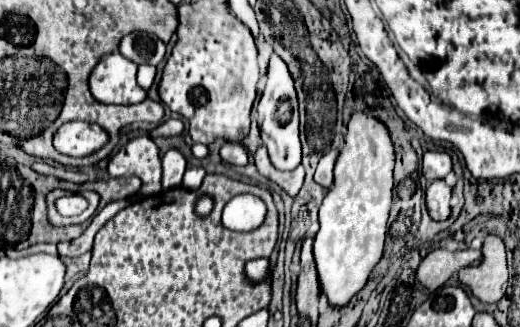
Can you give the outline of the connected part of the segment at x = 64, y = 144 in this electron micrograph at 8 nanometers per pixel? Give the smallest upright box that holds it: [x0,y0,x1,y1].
[53,122,107,156]

